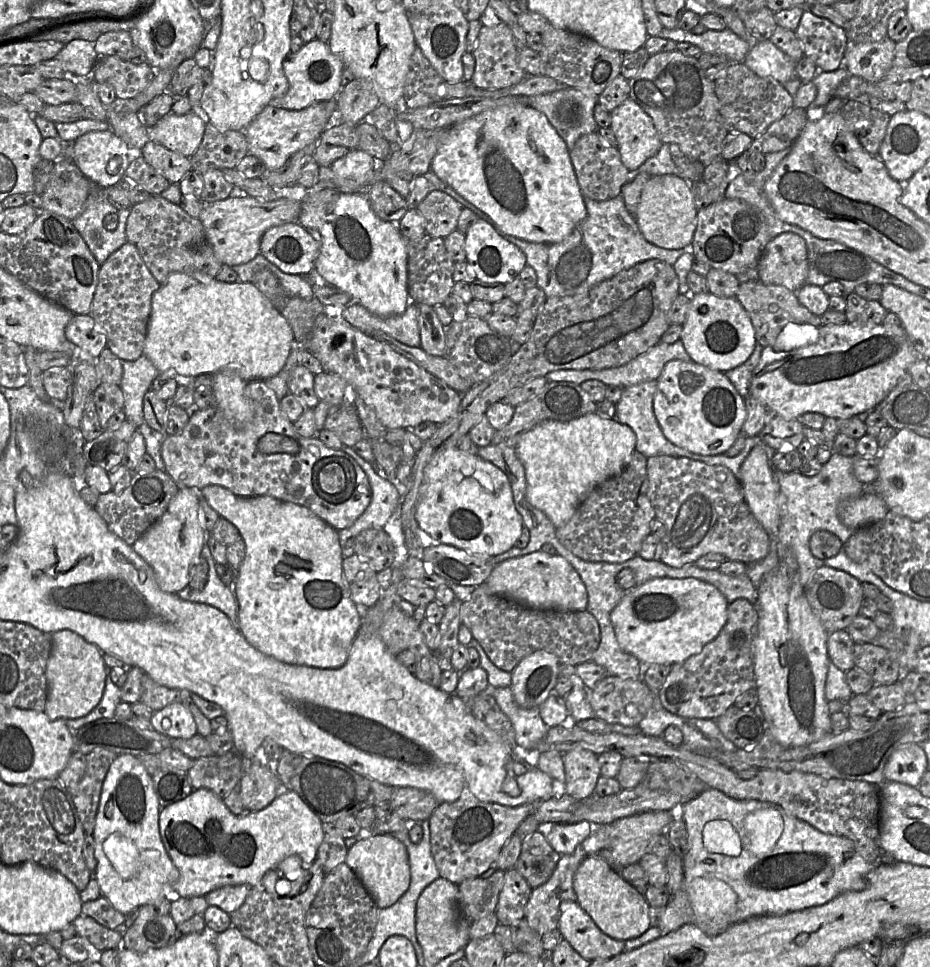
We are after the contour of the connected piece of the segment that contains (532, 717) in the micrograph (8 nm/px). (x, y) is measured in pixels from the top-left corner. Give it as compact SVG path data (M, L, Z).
M510 687L494 688L493 697L511 722L517 744L527 750L537 750L550 728L542 720L538 708L520 707L515 702Z

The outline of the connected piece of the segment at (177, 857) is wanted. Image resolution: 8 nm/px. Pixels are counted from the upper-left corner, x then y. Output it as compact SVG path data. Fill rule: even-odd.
M281 786L280 794L267 807L244 817L233 814L212 791L194 790L185 799L161 809L159 830L163 844L180 874L173 887L174 893L176 897L192 898L204 897L225 886L247 884L252 888L264 888L264 876L277 870L278 864L291 855L300 856L303 868L308 870L317 859L325 825L298 794Z

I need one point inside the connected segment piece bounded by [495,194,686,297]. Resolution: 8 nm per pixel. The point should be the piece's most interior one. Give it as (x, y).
(608, 241)

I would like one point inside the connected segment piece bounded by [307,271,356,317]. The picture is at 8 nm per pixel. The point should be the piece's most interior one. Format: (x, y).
(335, 300)

